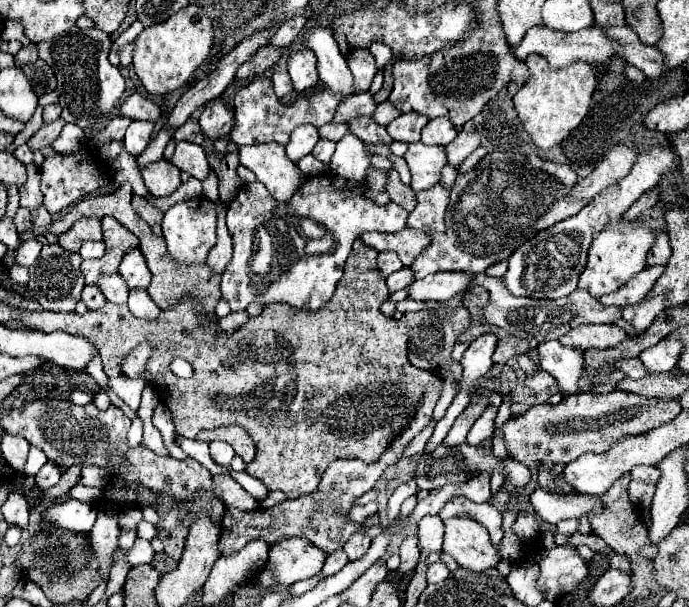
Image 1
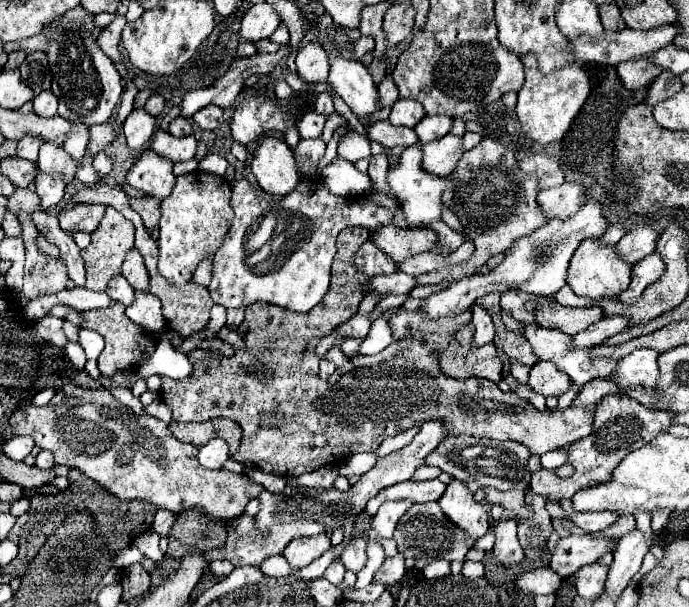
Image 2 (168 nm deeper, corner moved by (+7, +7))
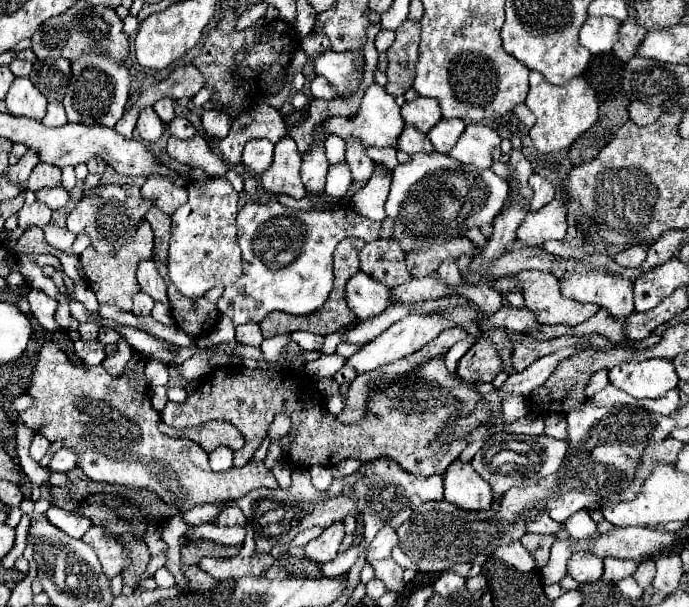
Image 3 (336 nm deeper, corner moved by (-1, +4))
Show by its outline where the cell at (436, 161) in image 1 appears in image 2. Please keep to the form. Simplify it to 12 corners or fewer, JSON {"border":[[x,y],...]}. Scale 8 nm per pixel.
{"border":[[447,134],[423,146],[423,166],[435,176],[463,158],[461,136]]}

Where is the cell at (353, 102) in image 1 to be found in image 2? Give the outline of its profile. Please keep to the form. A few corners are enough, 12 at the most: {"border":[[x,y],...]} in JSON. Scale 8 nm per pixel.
{"border":[[329,92],[317,94],[315,110],[319,114],[335,112]]}

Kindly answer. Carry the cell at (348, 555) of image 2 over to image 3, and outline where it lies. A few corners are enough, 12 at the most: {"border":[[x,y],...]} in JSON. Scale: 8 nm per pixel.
{"border":[[389,557],[369,563],[387,591],[403,591],[403,569]]}

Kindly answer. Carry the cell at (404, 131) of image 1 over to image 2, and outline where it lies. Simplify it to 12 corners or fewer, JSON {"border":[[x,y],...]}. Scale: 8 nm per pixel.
{"border":[[399,98],[389,114],[395,126],[417,126],[425,116],[413,98]]}

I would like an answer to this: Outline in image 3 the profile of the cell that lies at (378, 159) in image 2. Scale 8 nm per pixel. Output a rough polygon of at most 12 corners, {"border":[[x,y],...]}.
{"border":[[369,147],[375,163],[391,169],[399,165],[395,147]]}

